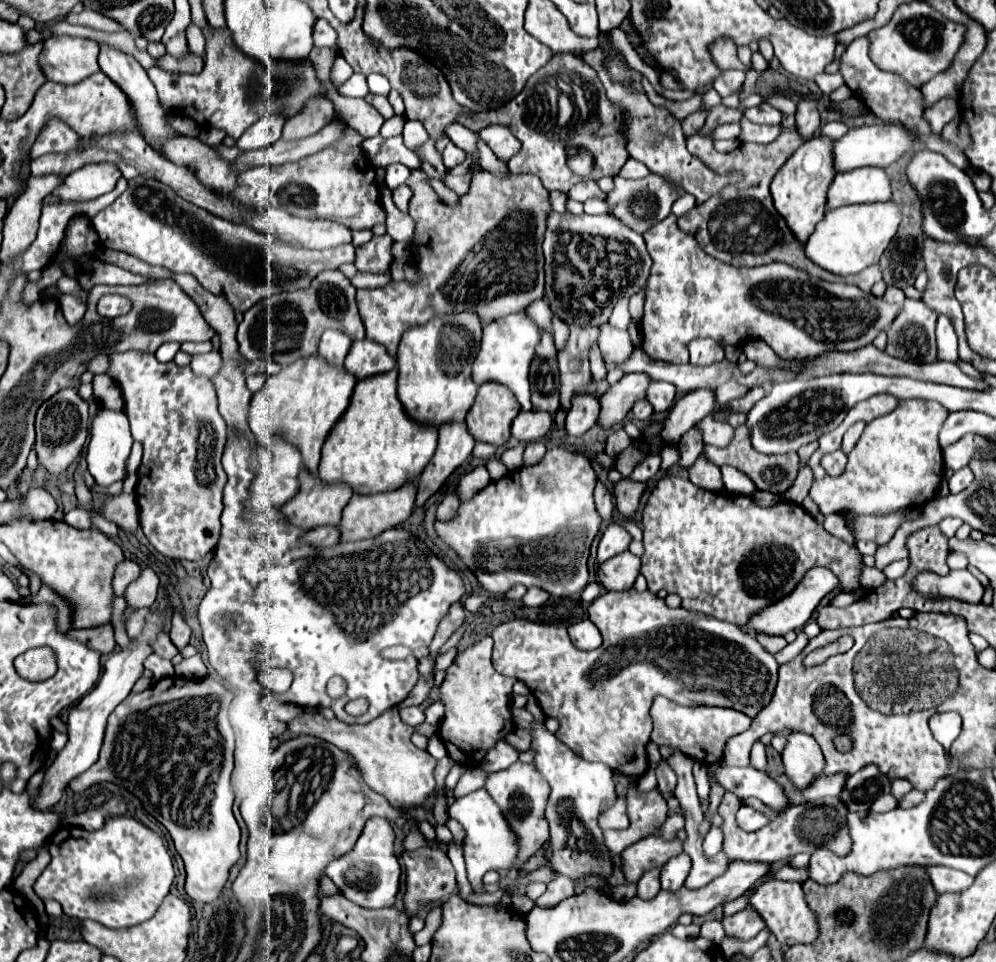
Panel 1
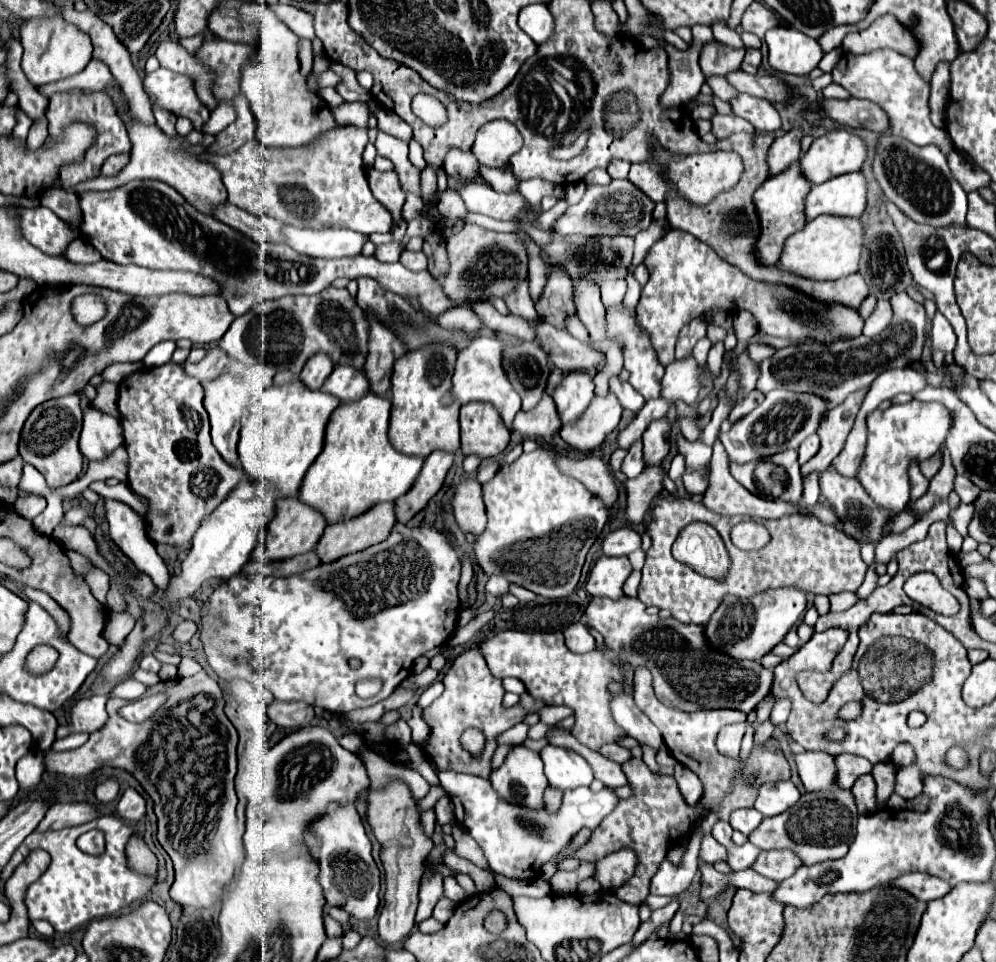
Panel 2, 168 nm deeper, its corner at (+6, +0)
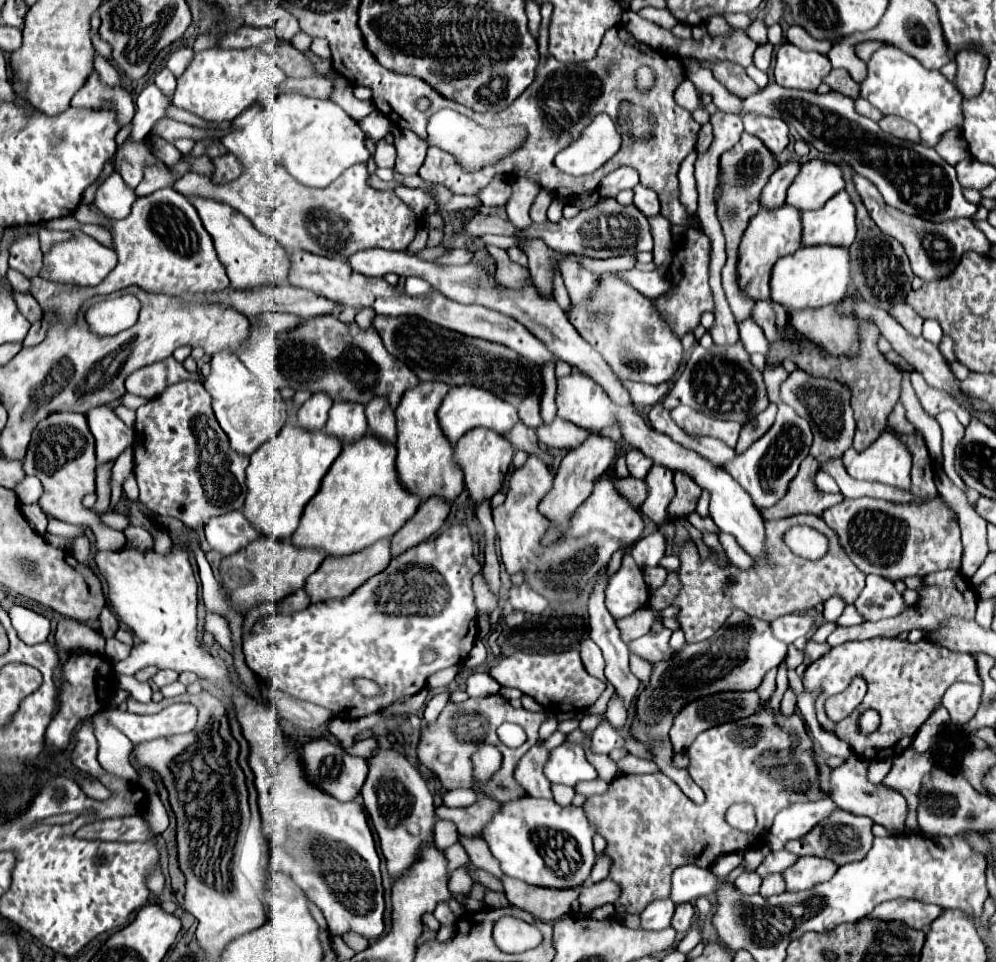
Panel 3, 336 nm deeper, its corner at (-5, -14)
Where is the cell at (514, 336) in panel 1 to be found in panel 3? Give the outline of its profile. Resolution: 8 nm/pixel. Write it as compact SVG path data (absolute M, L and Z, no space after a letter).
M458 386L458 388L450 388L450 392L446 394L442 406L436 412L440 428L444 430L444 436L456 444L458 438L462 434L466 434L472 428L488 428L488 430L496 430L498 434L506 434L516 422L520 422L516 408L510 406L508 402L500 400L498 396L494 396L492 392L484 390L484 388L476 388L476 386Z

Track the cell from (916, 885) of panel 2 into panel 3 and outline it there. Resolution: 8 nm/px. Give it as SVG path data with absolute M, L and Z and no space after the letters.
M890 900L872 910L868 920L898 920L914 930L928 930L928 926L940 916L940 906L922 904L918 900Z

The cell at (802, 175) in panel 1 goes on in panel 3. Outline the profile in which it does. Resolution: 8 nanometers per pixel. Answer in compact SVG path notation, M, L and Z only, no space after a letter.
M782 206L776 210L760 210L748 224L742 240L740 240L740 248L738 248L738 282L740 288L744 292L748 292L748 296L752 296L754 302L758 300L770 300L770 272L772 266L776 264L778 258L788 256L792 252L796 252L802 244L800 244L800 232L802 232L802 224L800 224L800 212L792 206Z

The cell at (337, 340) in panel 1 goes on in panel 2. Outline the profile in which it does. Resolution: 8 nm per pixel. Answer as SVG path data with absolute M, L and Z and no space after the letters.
M317 352L309 358L309 362L305 364L303 372L299 374L299 378L309 386L309 388L321 388L325 378L333 372L333 360L327 352Z

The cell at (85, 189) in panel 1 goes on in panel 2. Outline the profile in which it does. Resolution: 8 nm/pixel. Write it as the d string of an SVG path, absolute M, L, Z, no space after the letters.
M109 156L105 160L105 164L101 166L99 176L117 176L117 172L121 172L121 168L129 162L129 156Z

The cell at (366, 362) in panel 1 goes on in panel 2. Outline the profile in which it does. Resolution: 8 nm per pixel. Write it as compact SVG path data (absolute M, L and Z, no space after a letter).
M337 364L321 388L335 394L341 402L351 402L369 392L369 380L361 368L353 368L351 364Z

